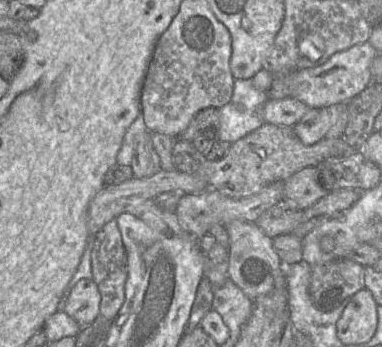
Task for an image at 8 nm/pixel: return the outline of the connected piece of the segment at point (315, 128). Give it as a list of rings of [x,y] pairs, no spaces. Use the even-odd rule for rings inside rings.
[[[339,105],[311,108],[300,121],[293,125],[294,132],[304,145],[312,145],[325,137],[336,122],[338,114]]]

